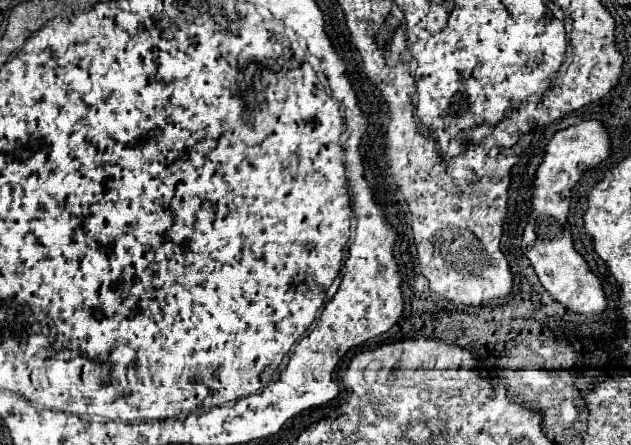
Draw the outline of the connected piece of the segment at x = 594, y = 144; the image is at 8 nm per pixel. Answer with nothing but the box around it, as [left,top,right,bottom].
[522,121,612,319]

